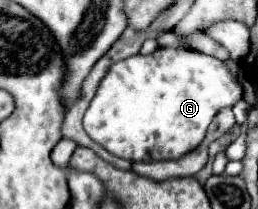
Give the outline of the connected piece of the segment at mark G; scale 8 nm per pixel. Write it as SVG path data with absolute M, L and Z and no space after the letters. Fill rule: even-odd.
M159 47L149 55L135 55L117 61L103 77L83 119L87 135L109 153L129 161L165 161L179 159L193 151L205 137L211 119L223 107L233 107L241 99L241 87L225 69L223 61L197 53L193 49Z

